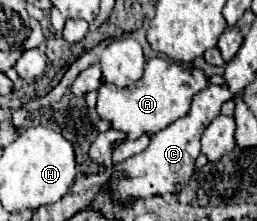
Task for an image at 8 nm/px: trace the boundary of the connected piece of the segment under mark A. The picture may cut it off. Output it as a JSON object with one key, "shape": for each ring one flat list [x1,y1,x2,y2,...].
{"shape":[[151,58,145,64,145,74,141,80,133,82,131,86,119,88,115,84,103,82,99,86,97,98,97,114,113,124,115,130,127,132,129,140,139,138,141,134,155,134,175,120,183,118,189,112,191,100,197,92,207,88,207,76,199,68,185,68,179,62]]}

